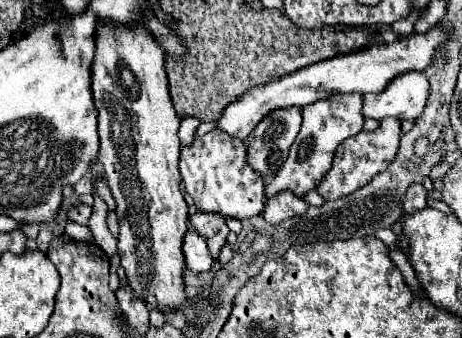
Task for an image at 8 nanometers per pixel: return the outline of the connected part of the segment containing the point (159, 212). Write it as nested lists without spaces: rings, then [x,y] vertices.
[[[99,26],[97,54],[93,66],[93,94],[99,110],[99,162],[105,170],[105,180],[117,202],[119,218],[119,256],[127,272],[129,286],[147,302],[149,308],[163,312],[179,310],[185,304],[183,270],[185,258],[181,252],[183,236],[187,232],[187,204],[181,192],[179,162],[179,116],[173,108],[165,72],[163,50],[151,42],[151,32],[145,30],[119,30],[119,26]]]

